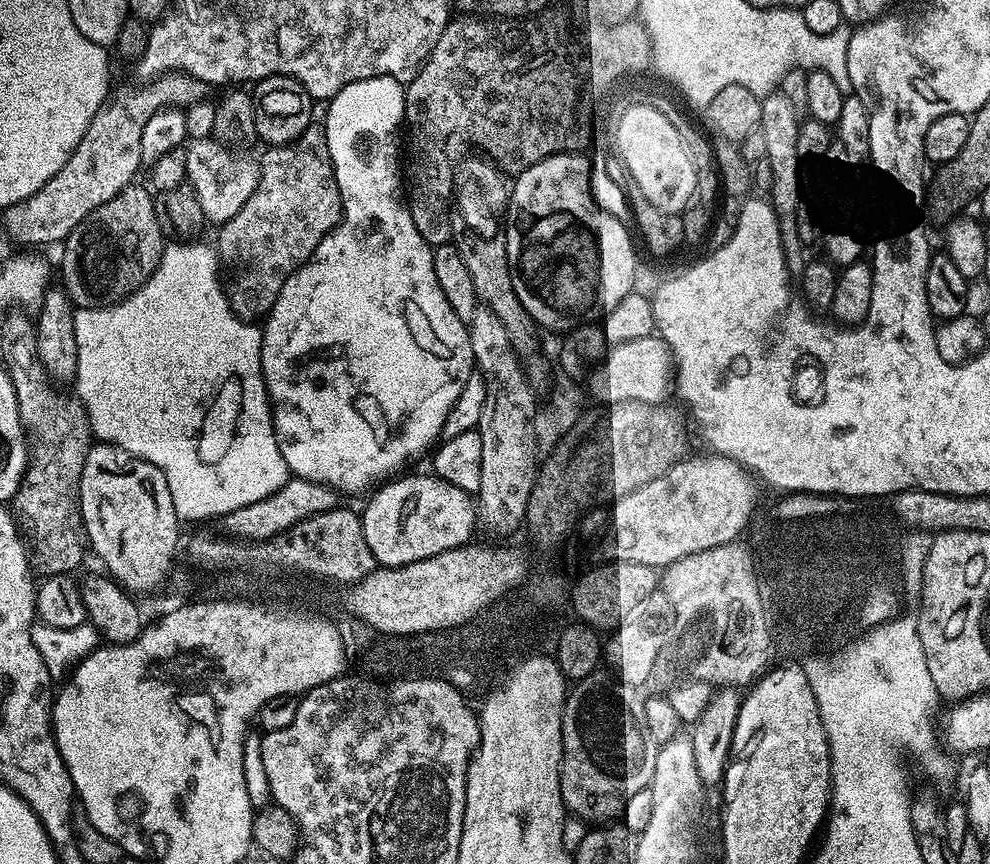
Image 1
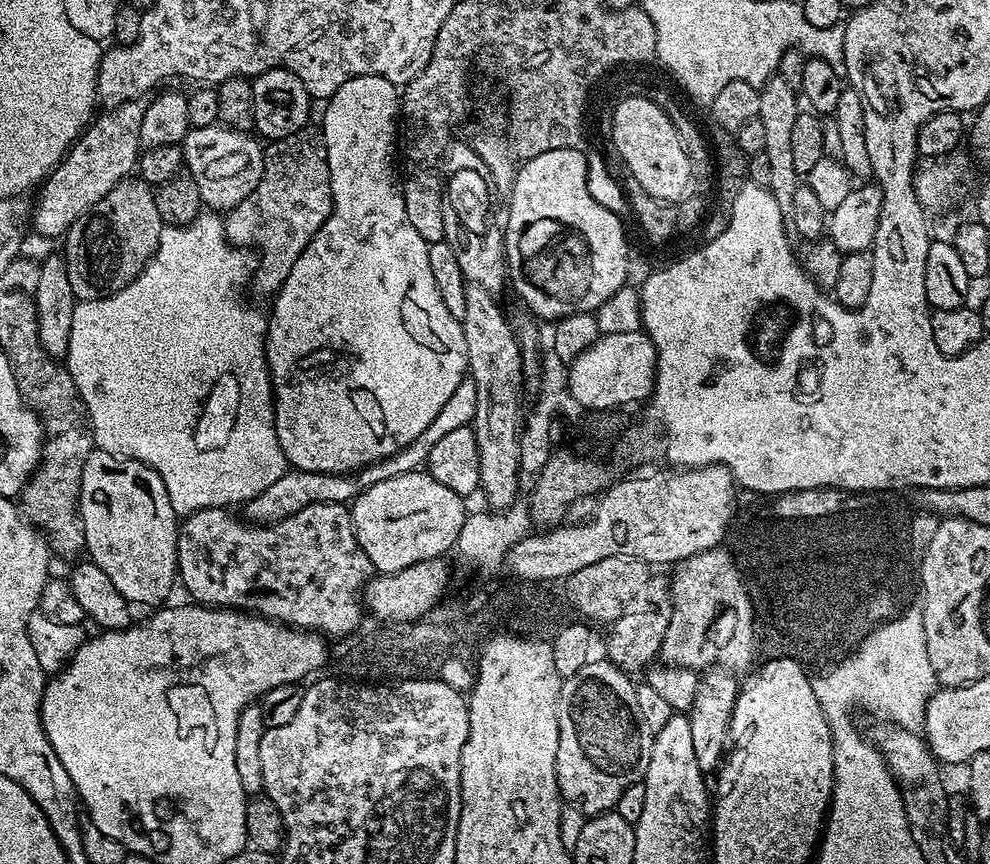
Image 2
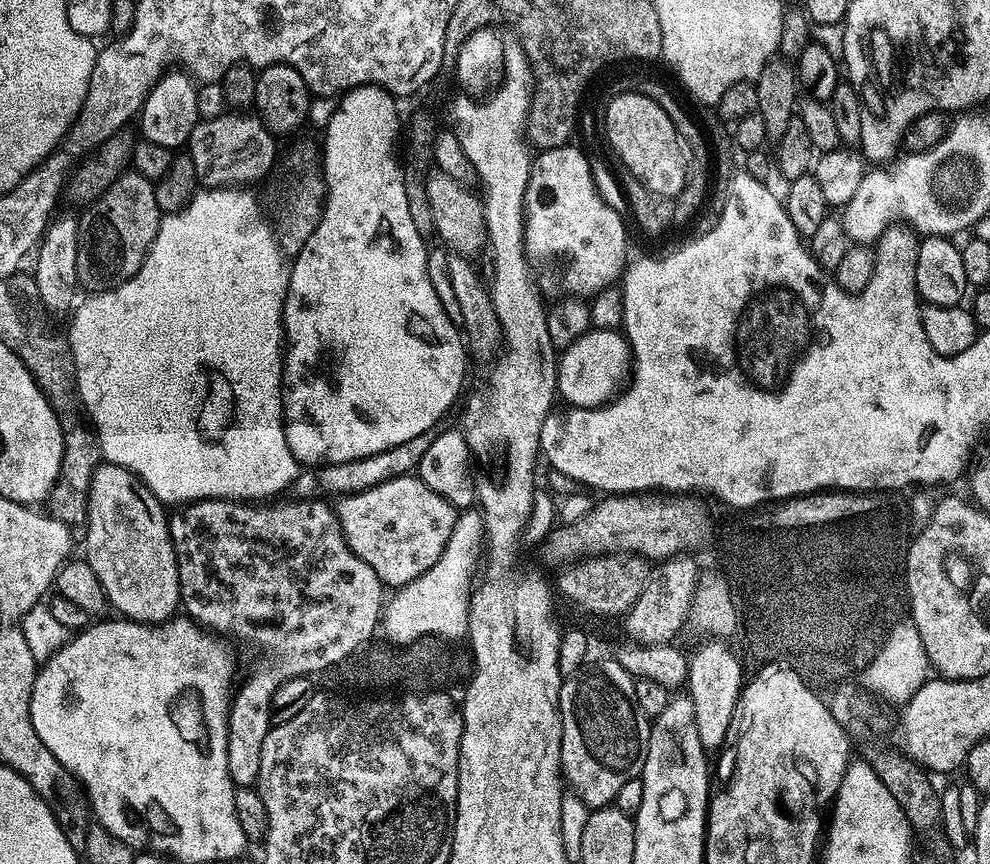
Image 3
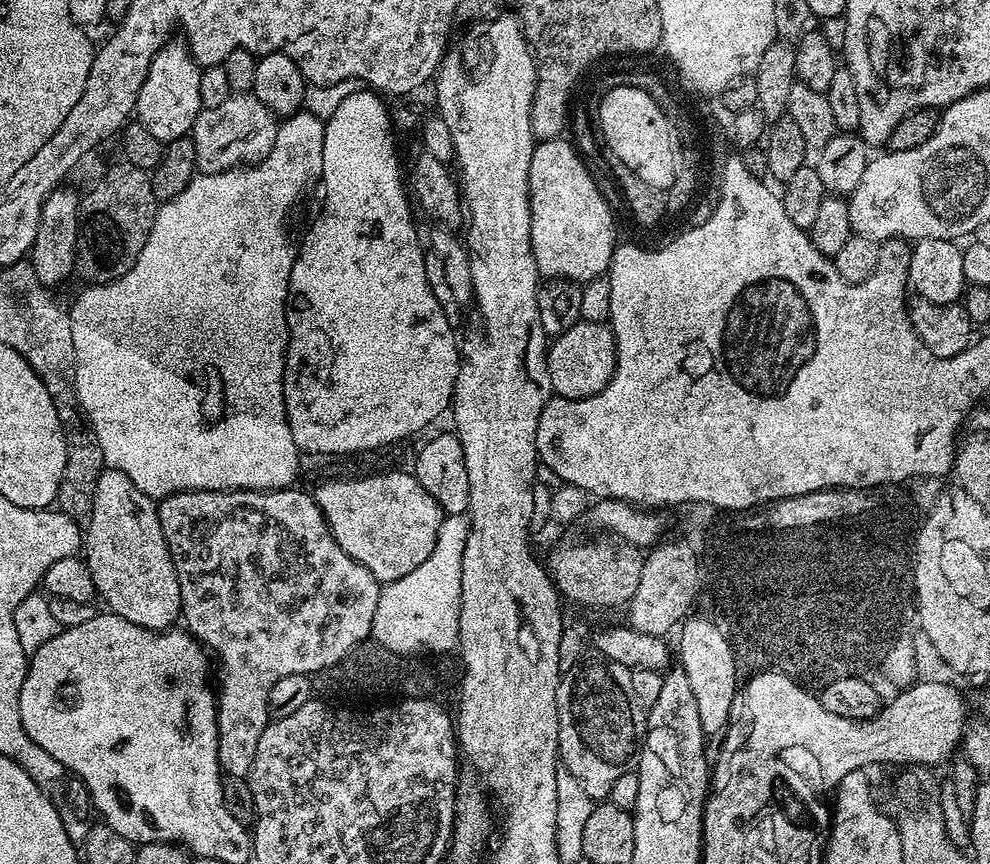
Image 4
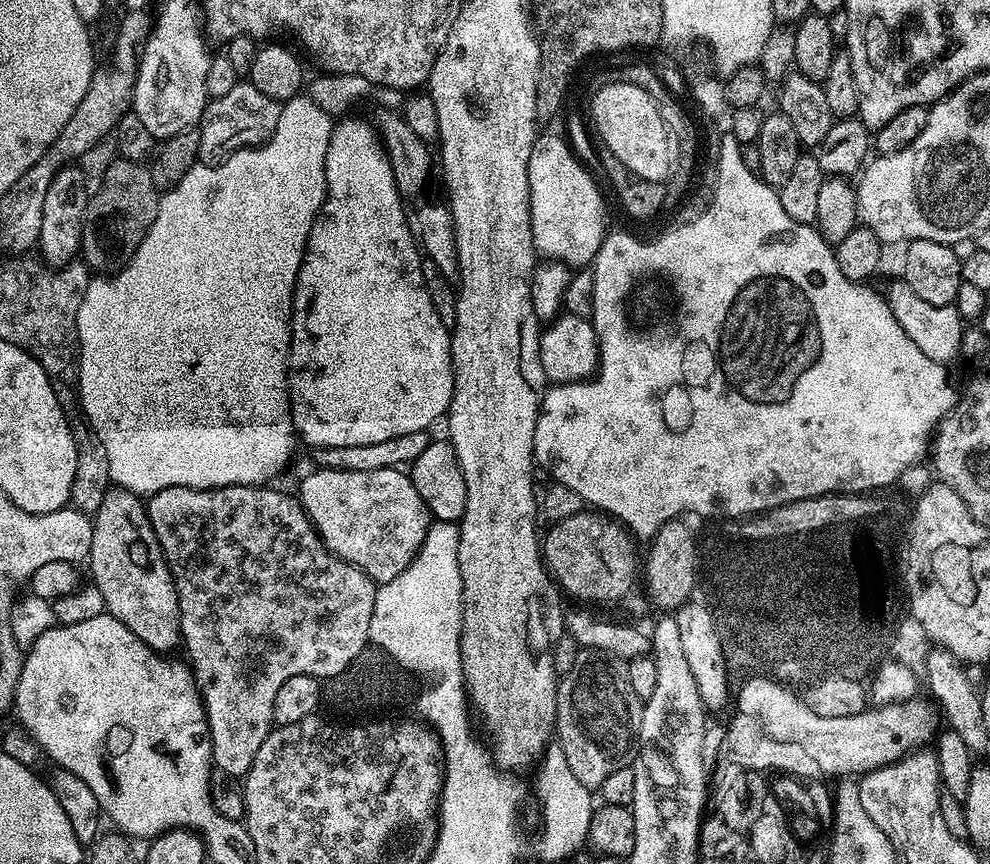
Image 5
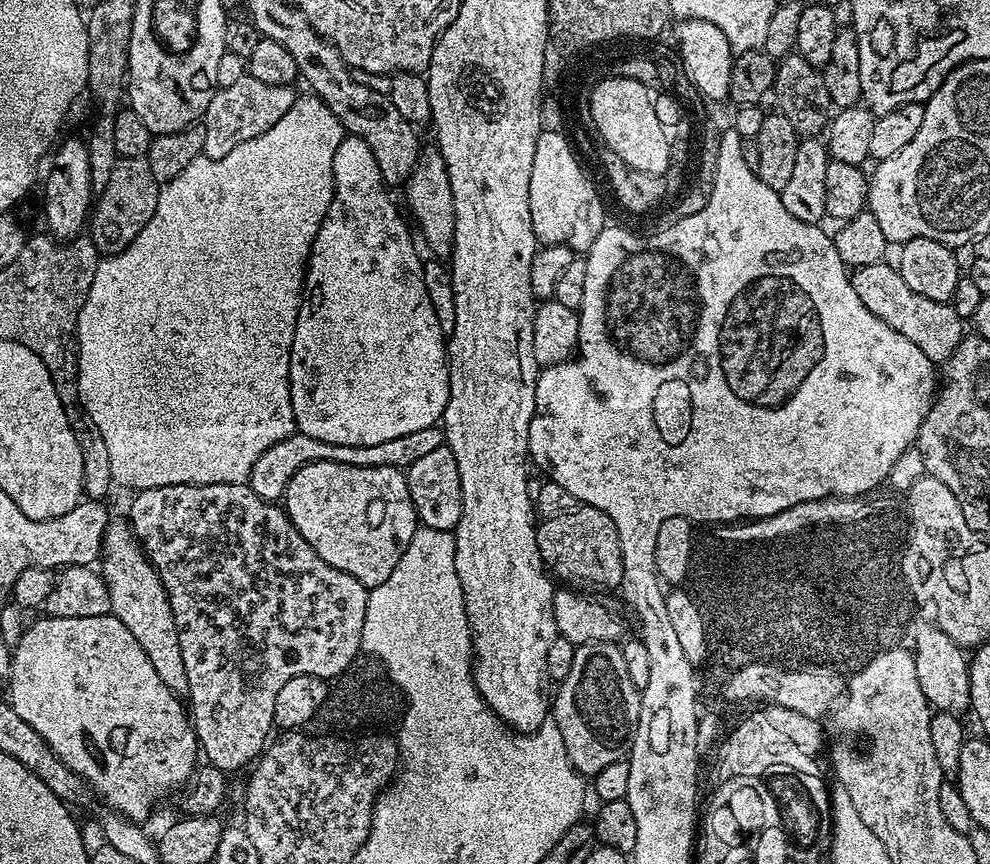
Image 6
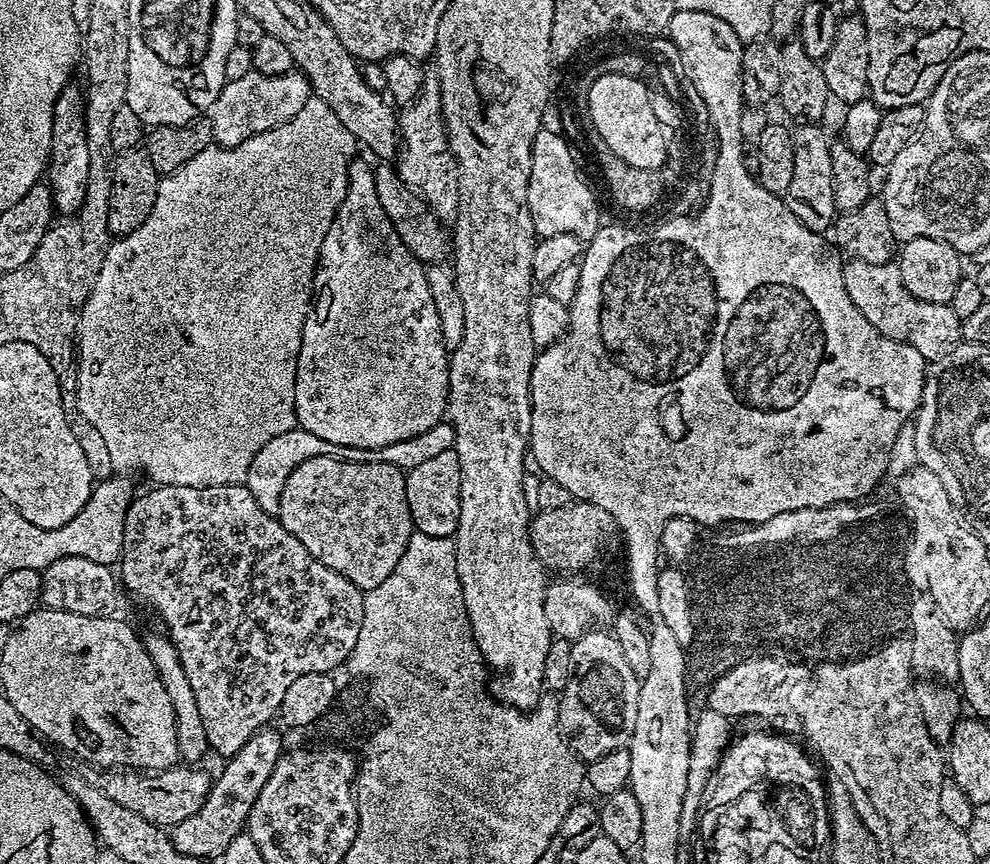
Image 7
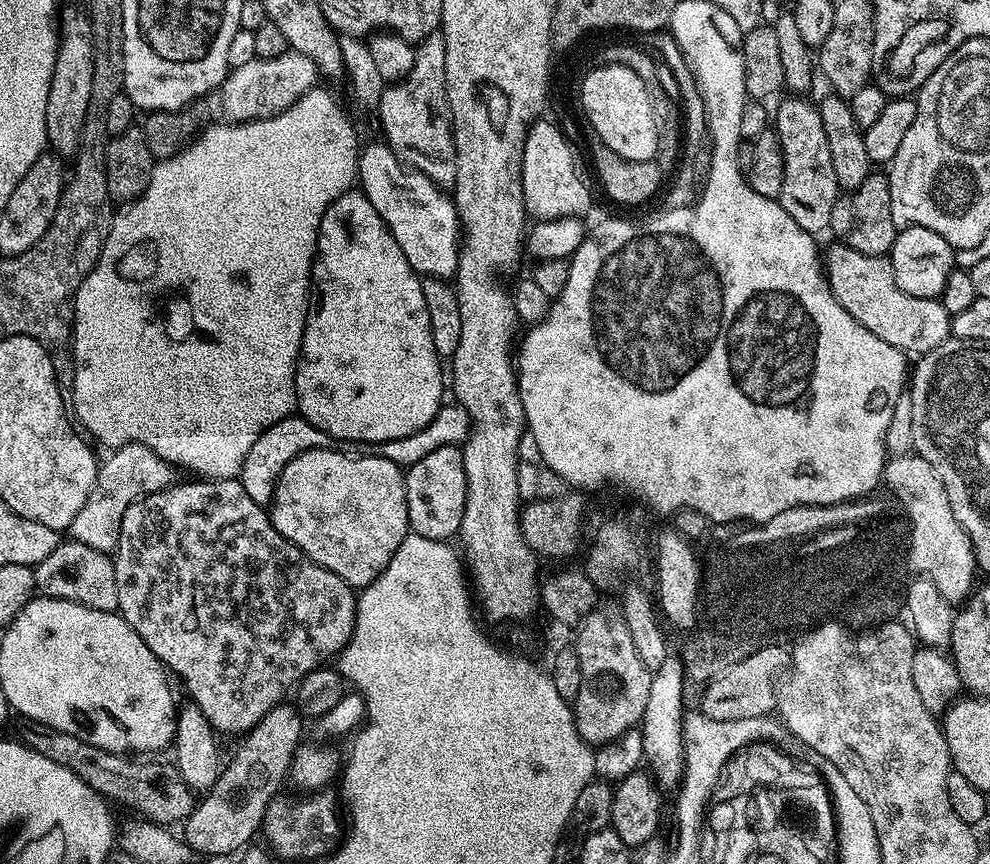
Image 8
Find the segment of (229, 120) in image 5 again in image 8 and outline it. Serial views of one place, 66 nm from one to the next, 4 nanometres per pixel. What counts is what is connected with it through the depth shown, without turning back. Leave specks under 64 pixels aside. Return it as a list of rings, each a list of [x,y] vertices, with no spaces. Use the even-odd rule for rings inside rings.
[[[289,50],[278,58],[269,60],[254,59],[229,71],[223,84],[218,89],[220,108],[227,119],[232,122],[247,122],[250,120],[265,120],[284,112],[302,94],[306,94],[318,84],[316,66],[304,54]]]

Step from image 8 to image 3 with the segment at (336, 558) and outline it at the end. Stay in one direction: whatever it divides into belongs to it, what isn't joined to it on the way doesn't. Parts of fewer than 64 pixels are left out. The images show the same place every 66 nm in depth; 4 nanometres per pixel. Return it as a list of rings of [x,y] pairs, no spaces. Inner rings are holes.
[[[409,474],[396,476],[365,492],[343,497],[338,504],[338,515],[350,550],[368,564],[371,575],[389,584],[392,590],[399,590],[414,582],[423,572],[430,570],[438,558],[442,558],[442,550],[446,550],[446,542],[450,542],[450,534],[456,525],[458,510],[446,502],[446,498],[430,490],[430,486],[423,484],[419,475]]]

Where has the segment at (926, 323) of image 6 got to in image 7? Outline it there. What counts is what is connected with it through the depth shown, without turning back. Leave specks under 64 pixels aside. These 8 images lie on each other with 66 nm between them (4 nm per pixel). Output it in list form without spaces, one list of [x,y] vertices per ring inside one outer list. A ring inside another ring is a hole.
[[[849,259],[843,265],[842,273],[844,290],[850,296],[853,306],[862,314],[862,318],[866,318],[866,322],[870,322],[870,326],[874,326],[874,330],[878,330],[886,338],[897,340],[899,344],[906,346],[914,346],[914,350],[918,350],[918,354],[922,354],[925,361],[934,361],[950,351],[955,344],[961,343],[960,326],[962,322],[954,314],[951,303],[922,302],[922,298],[914,298],[914,294],[910,294],[910,290],[906,290],[906,286],[902,282],[899,263],[879,264],[878,262]]]

